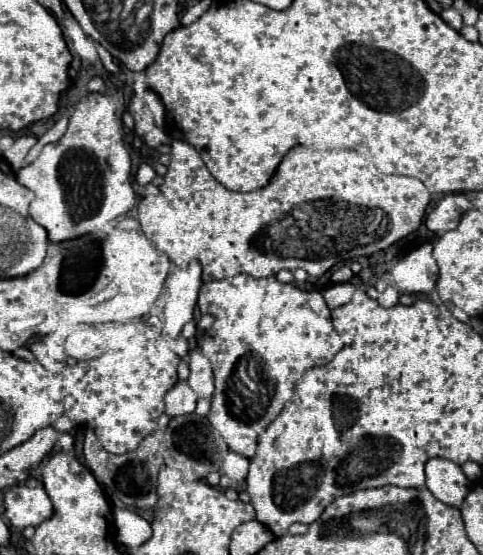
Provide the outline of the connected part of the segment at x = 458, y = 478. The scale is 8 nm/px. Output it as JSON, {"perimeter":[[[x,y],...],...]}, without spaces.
{"perimeter":[[[429,459],[425,463],[425,487],[443,503],[459,507],[467,495],[467,477],[461,467],[449,459]]]}

